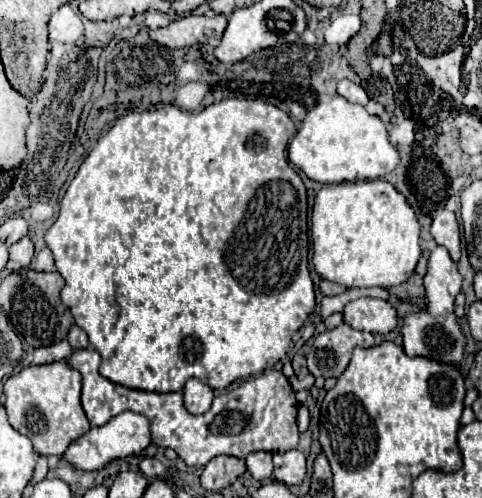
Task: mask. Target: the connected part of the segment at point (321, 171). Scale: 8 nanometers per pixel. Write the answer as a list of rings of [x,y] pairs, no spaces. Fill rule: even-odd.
[[[342,96],[322,100],[308,112],[288,146],[288,158],[310,180],[322,184],[376,180],[390,174],[400,162],[400,154],[390,144],[384,122],[368,114],[364,106],[350,104]]]

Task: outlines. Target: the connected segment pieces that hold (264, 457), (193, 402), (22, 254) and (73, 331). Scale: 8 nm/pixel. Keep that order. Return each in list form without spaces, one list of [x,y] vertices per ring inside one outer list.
[[[252,452],[246,456],[246,468],[256,480],[272,476],[272,454],[270,452]]]
[[[190,378],[184,386],[184,406],[190,414],[204,414],[208,412],[214,400],[214,392],[200,380]]]
[[[24,236],[10,246],[10,260],[8,260],[6,268],[10,272],[20,272],[20,270],[28,268],[32,256],[34,256],[34,244],[28,236]]]
[[[72,326],[72,328],[70,328],[70,332],[68,332],[68,342],[72,344],[74,350],[78,350],[78,348],[90,348],[88,334],[86,334],[82,328],[78,328],[78,326]]]

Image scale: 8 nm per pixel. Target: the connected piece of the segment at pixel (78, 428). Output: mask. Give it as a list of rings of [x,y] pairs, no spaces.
[[[66,360],[52,362],[52,364],[40,364],[40,366],[30,364],[6,380],[4,406],[8,410],[10,424],[20,434],[32,440],[36,454],[62,456],[72,440],[88,432],[90,422],[80,404],[80,388],[82,388],[80,372],[70,368]]]

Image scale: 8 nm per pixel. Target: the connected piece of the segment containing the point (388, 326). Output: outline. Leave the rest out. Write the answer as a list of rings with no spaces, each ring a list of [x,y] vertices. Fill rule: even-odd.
[[[358,298],[346,304],[344,322],[362,332],[390,334],[398,326],[398,312],[388,300]]]

